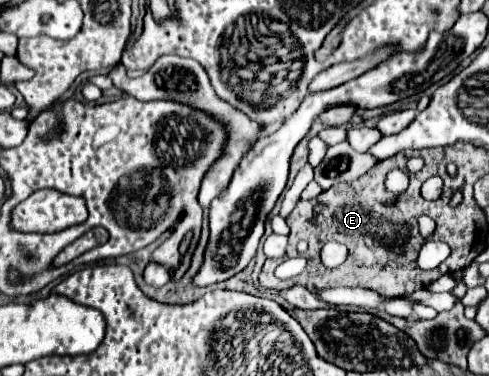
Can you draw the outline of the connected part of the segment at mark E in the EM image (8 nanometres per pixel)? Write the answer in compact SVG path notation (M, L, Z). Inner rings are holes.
M398 153L394 157L378 161L378 165L370 169L370 173L362 175L354 183L334 185L310 201L300 199L294 211L290 213L290 217L286 219L290 233L285 255L279 259L269 258L265 261L259 275L261 286L269 289L286 289L288 285L294 285L294 283L304 285L306 289L302 289L300 293L288 295L286 291L286 301L290 301L292 305L300 303L300 309L326 307L326 303L312 293L318 293L330 287L366 287L388 297L402 297L404 293L414 291L414 277L406 277L406 269L402 269L402 261L390 261L390 253L398 253L398 257L402 257L402 245L406 245L406 229L402 229L402 221L398 221L398 217L402 217L402 213L398 213L400 199L390 195L384 189L384 177L390 169L398 169ZM318 205L322 205L322 211L314 213ZM312 219L316 219L318 225L312 225ZM300 239L306 239L310 243L308 251L304 253L304 257L308 259L304 273L300 273L298 277L292 277L292 281L288 279L278 281L274 275L276 267L287 257L298 256L297 245ZM332 239L342 241L348 247L350 255L340 267L326 269L324 265L320 265L320 249L326 241L332 241Z

